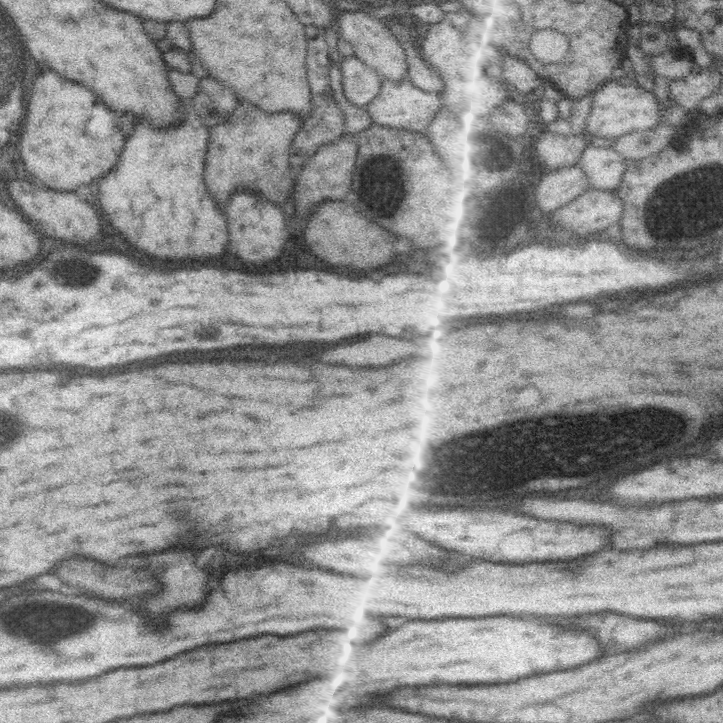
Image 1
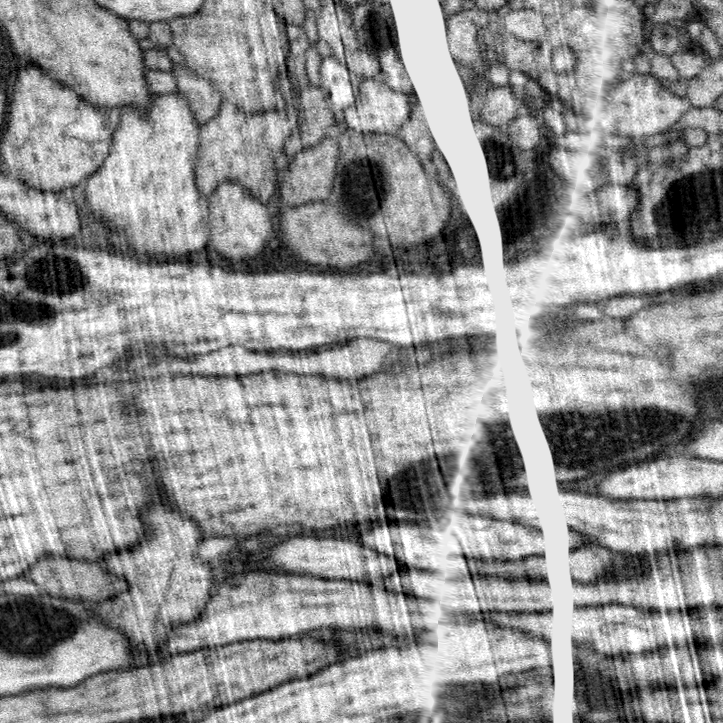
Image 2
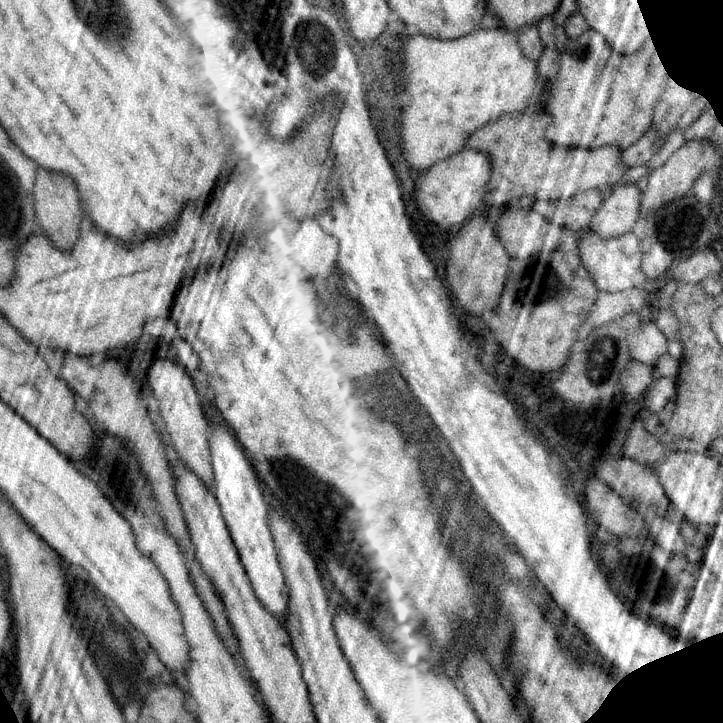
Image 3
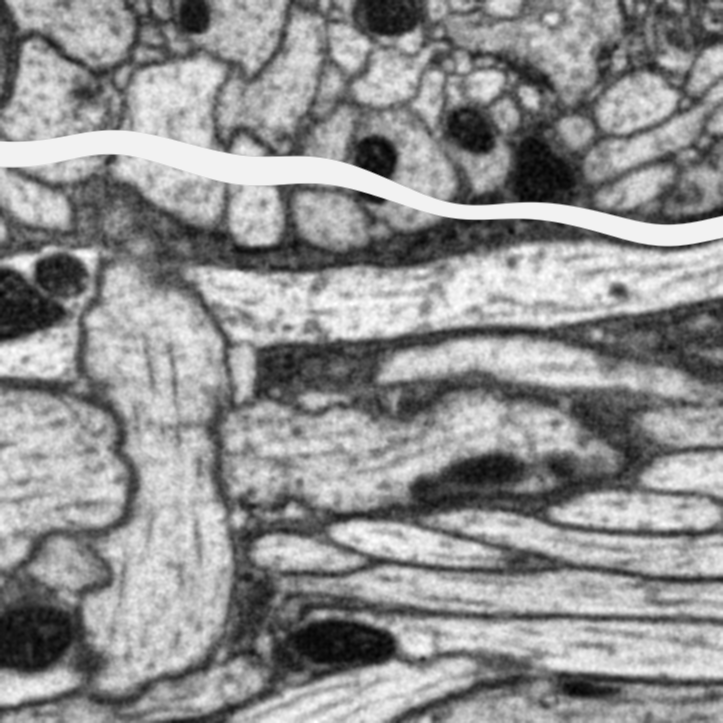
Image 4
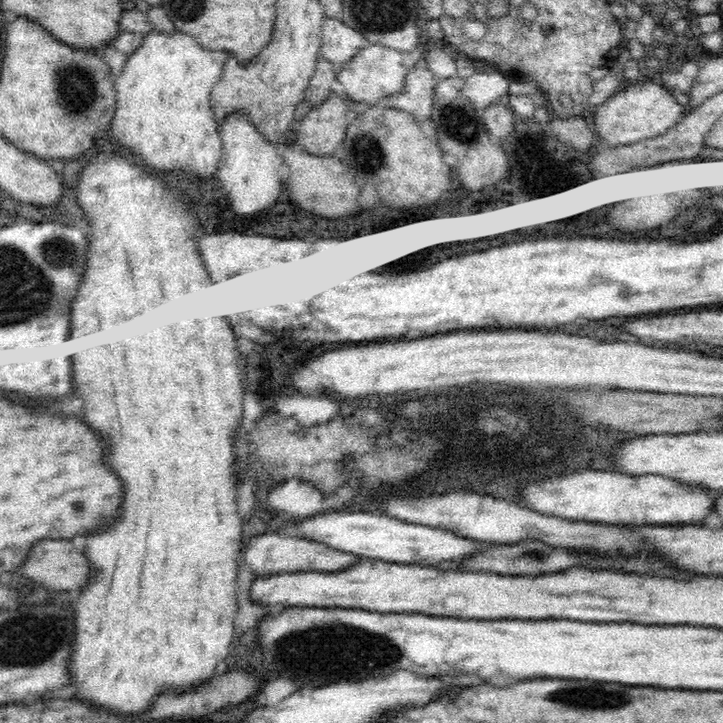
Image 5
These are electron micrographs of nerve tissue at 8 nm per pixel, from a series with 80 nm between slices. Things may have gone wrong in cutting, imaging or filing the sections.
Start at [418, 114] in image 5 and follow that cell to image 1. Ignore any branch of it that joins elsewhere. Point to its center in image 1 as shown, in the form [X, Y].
[445, 137]

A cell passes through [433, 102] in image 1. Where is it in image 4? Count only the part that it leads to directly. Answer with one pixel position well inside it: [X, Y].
[390, 79]

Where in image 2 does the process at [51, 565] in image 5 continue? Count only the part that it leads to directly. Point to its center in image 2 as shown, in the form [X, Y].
[59, 576]

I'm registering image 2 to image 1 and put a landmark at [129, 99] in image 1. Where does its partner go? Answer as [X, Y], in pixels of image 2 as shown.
[118, 102]

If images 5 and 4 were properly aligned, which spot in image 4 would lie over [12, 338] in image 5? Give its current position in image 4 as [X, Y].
[12, 351]

